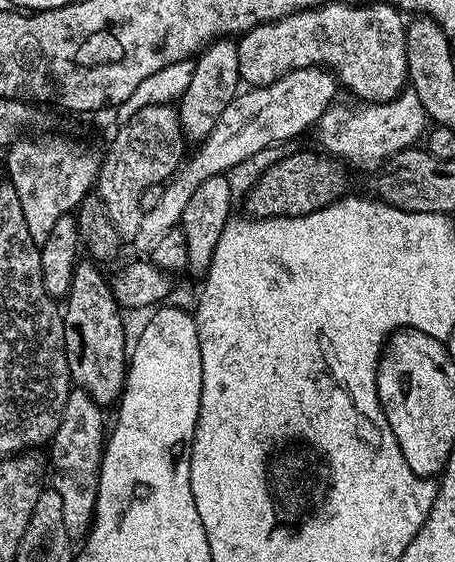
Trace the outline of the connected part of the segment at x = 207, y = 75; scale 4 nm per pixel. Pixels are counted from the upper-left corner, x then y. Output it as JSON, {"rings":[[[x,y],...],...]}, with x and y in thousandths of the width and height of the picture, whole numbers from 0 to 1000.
{"rings":[[[481,69],[455,80],[433,96],[422,126],[422,148],[409,151],[387,192],[400,237],[411,253],[442,254],[475,226],[475,212],[492,199],[492,190],[510,183],[510,176],[527,164],[527,105],[523,103],[523,77],[514,69]]]}

